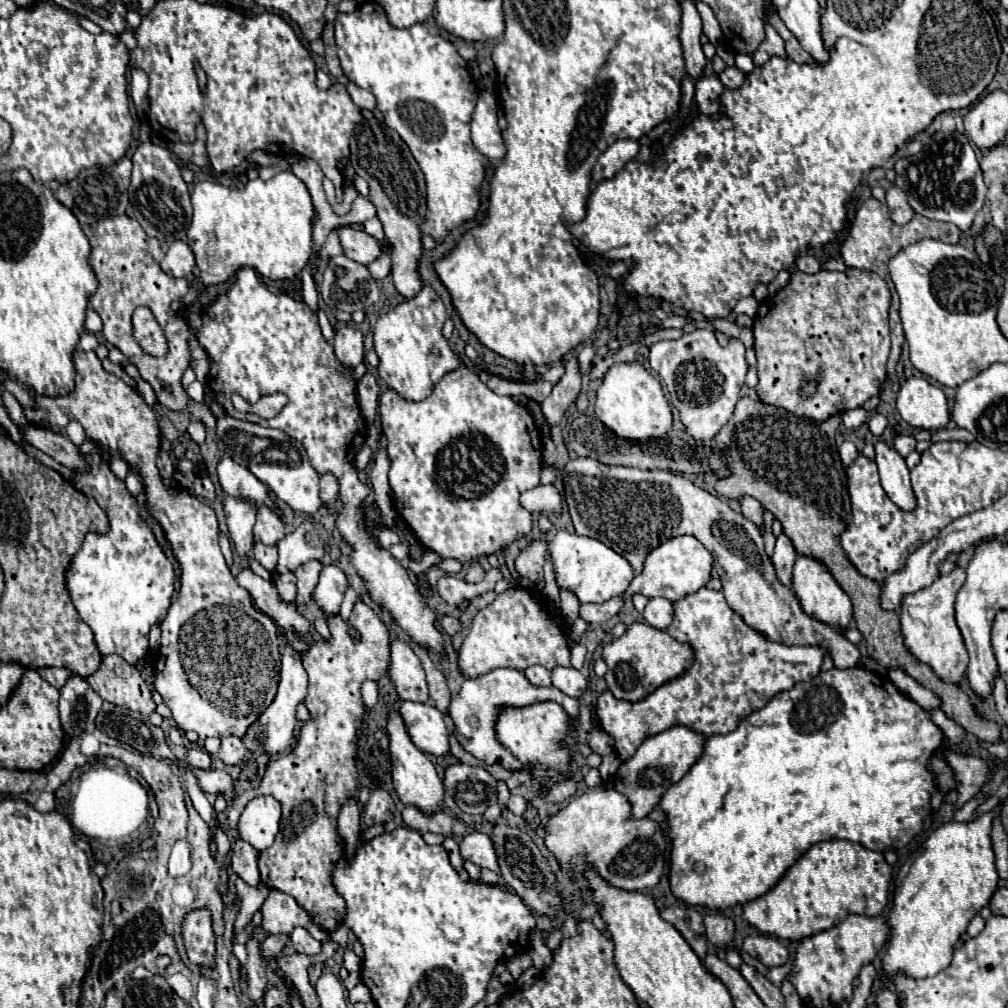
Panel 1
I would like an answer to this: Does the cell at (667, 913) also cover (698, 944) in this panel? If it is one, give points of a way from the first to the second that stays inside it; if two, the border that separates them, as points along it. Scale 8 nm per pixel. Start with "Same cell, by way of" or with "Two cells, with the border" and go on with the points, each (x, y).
Same cell, by way of (684, 927)

